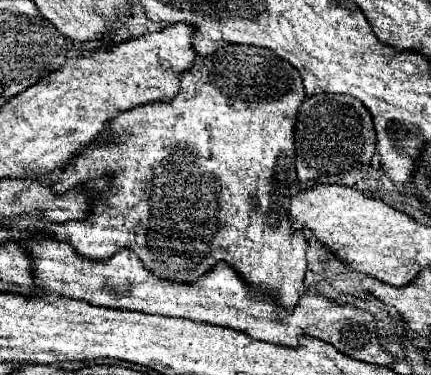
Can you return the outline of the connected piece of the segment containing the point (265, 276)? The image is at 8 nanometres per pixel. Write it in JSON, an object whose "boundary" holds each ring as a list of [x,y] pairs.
{"boundary":[[[228,45],[228,47],[220,47],[216,49],[214,55],[208,57],[196,57],[194,65],[184,71],[180,75],[180,91],[176,93],[174,99],[170,101],[152,101],[152,103],[144,103],[138,107],[132,107],[128,111],[118,113],[106,127],[106,131],[100,135],[100,139],[96,139],[96,143],[92,143],[90,147],[86,147],[84,151],[80,151],[72,163],[60,173],[58,181],[52,185],[52,189],[56,193],[66,193],[70,189],[76,189],[80,185],[84,185],[90,179],[96,177],[106,177],[110,181],[110,187],[106,191],[94,191],[92,197],[92,207],[86,219],[82,221],[68,221],[68,223],[56,223],[52,227],[44,227],[38,231],[32,231],[32,237],[52,237],[56,241],[66,241],[72,245],[72,249],[84,257],[84,259],[96,259],[96,261],[106,261],[110,259],[114,253],[118,253],[120,249],[130,249],[138,255],[138,259],[144,263],[144,267],[148,271],[152,271],[156,277],[166,279],[166,281],[174,281],[174,283],[194,283],[198,281],[204,273],[208,273],[216,263],[224,261],[230,267],[236,269],[236,273],[248,283],[252,285],[252,289],[256,293],[268,295],[272,297],[280,307],[286,307],[288,311],[292,311],[300,299],[302,287],[304,287],[304,271],[306,271],[306,249],[308,249],[308,241],[304,237],[302,231],[292,231],[290,223],[288,223],[288,201],[290,201],[290,185],[296,183],[296,147],[294,147],[294,125],[296,125],[296,117],[298,117],[298,109],[300,105],[306,101],[306,91],[302,85],[302,77],[300,73],[284,59],[280,59],[276,53],[272,53],[270,49],[262,49],[262,47],[252,47],[252,45]]]}

